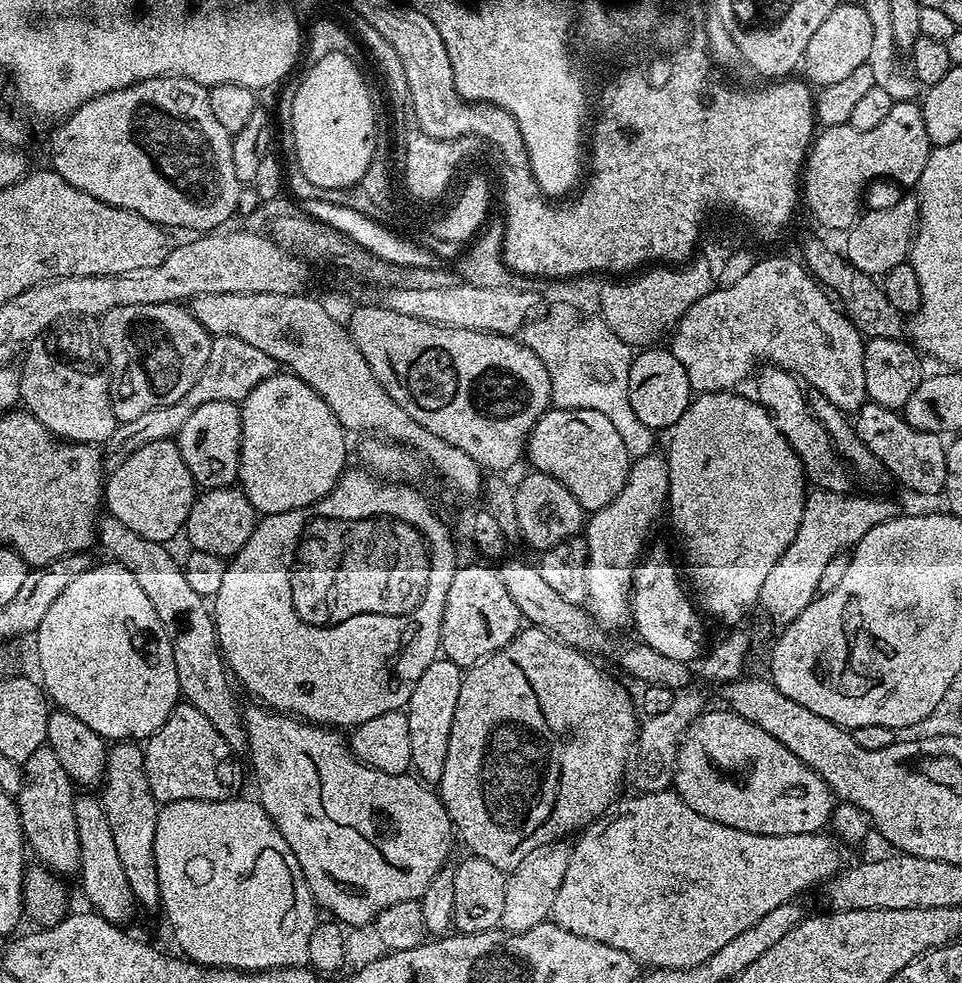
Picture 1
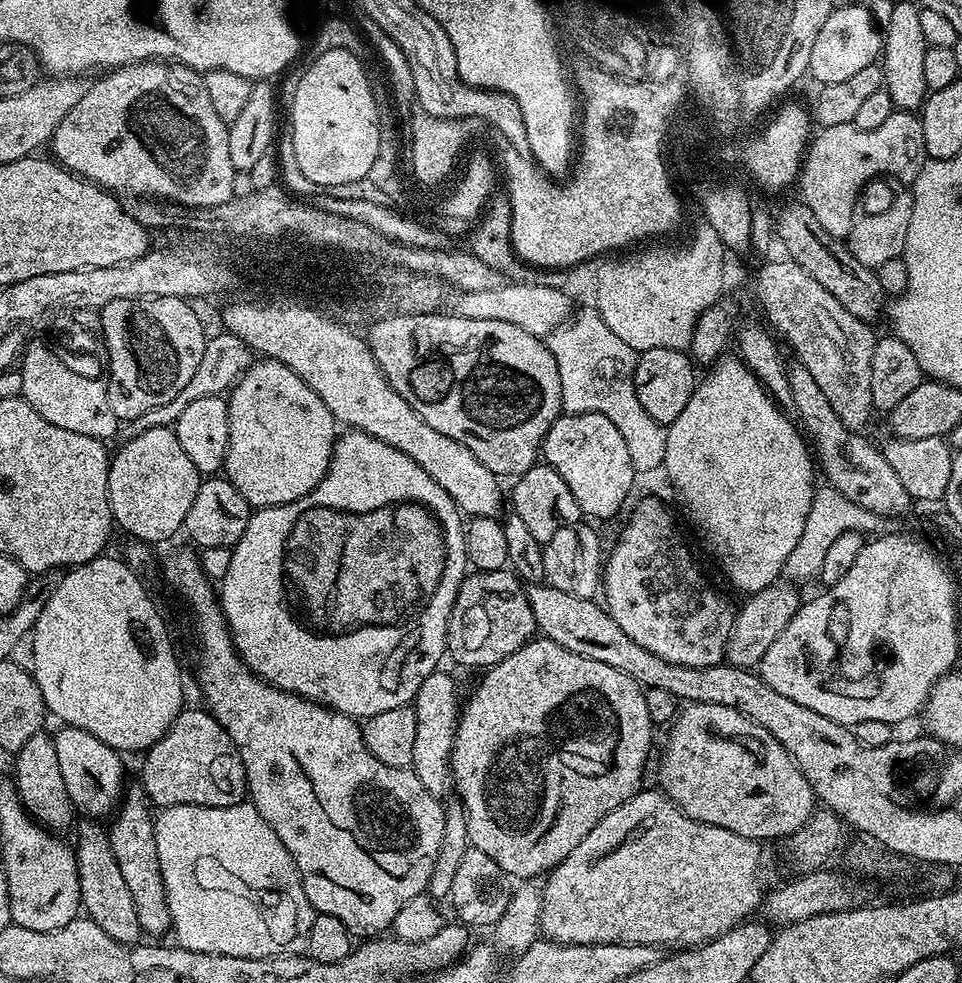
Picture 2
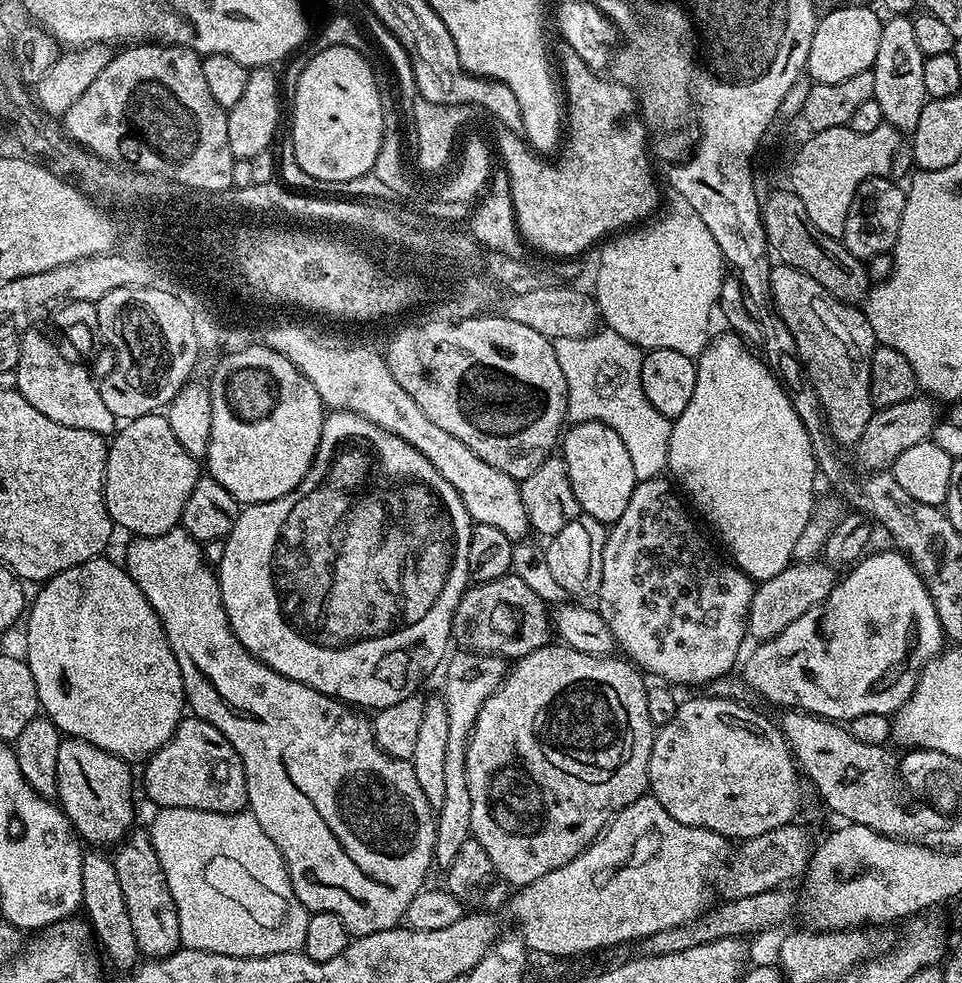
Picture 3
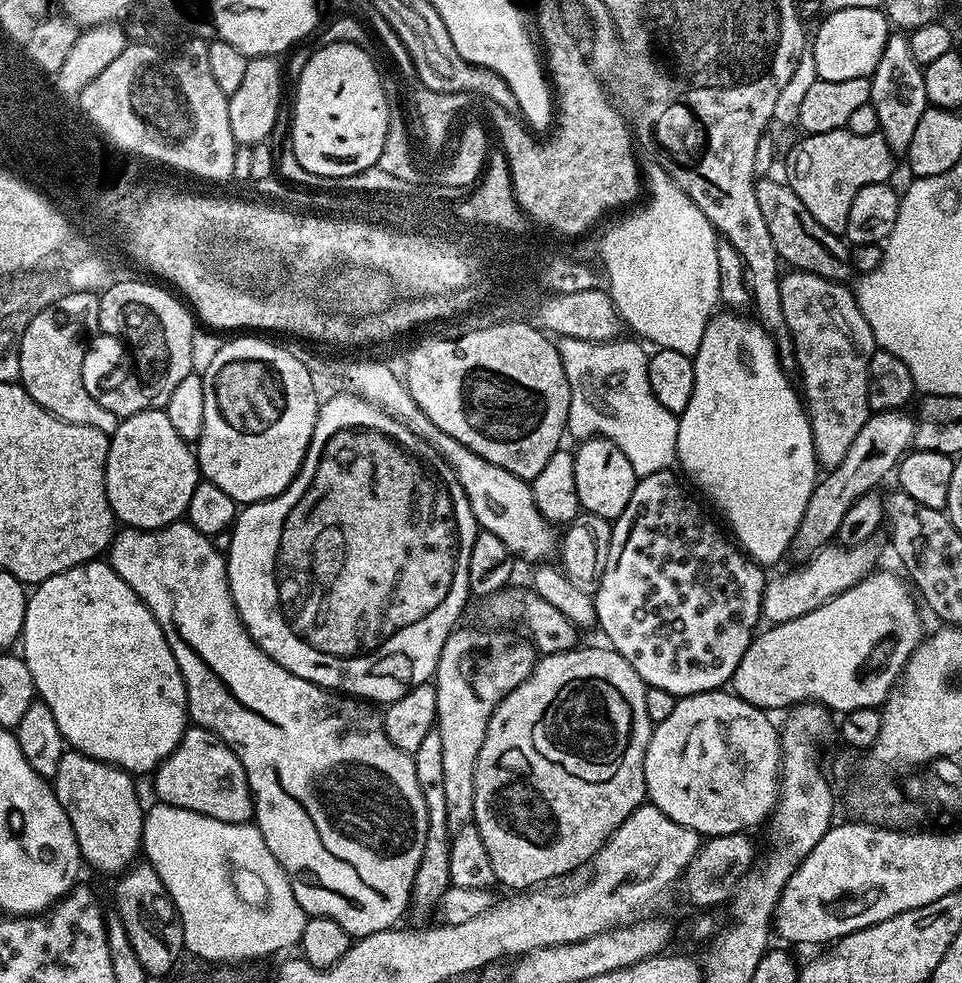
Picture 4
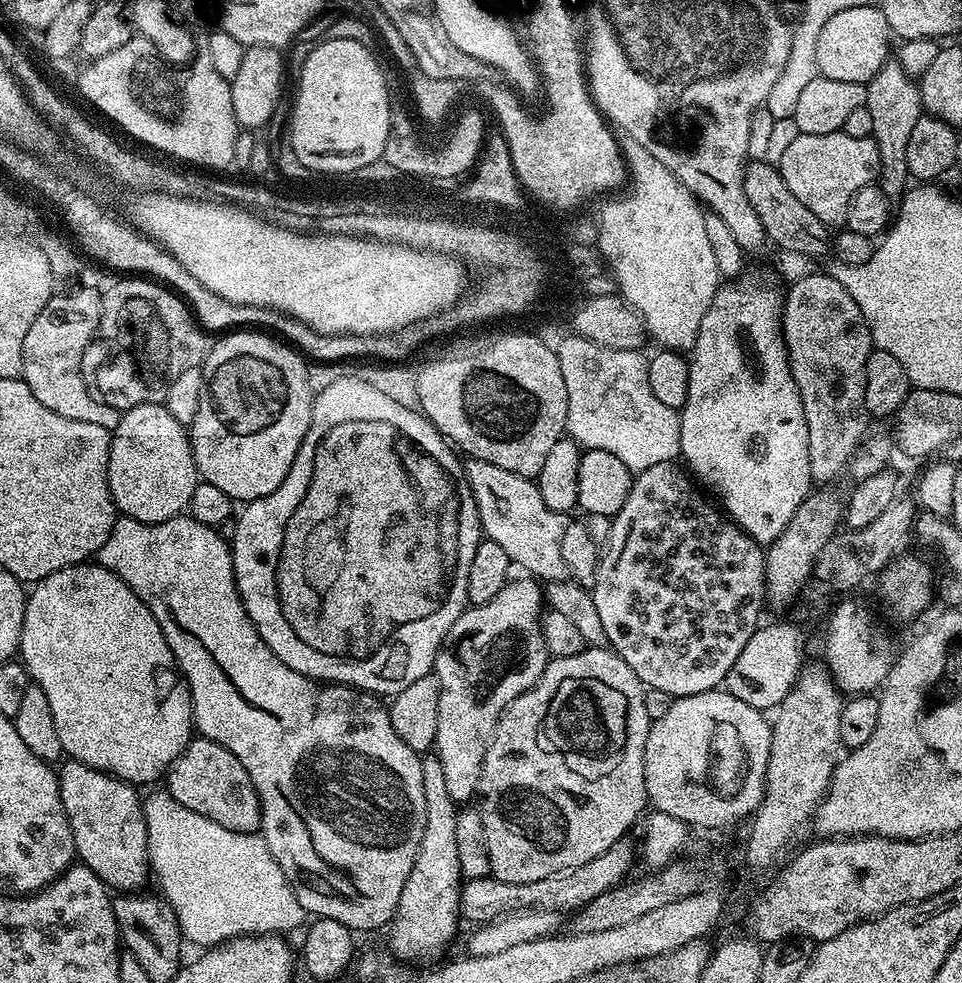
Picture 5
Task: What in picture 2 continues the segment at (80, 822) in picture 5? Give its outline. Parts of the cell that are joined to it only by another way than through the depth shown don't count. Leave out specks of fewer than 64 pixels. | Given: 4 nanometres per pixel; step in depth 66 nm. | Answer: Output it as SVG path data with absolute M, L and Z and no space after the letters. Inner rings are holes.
M67 726L52 736L54 750L58 750L58 766L62 766L62 782L66 784L66 794L73 809L84 818L104 818L117 807L124 784L124 764L121 753L114 751L106 742ZM109 811L109 812L108 812ZM81 812L81 813L80 813ZM108 812L108 813L107 813Z

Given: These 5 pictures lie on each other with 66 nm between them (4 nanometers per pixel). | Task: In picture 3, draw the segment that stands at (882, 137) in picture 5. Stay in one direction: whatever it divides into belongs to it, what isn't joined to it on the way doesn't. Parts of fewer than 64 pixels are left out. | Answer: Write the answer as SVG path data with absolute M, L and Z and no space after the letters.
M894 14L883 21L881 37L878 40L878 53L871 69L874 74L874 96L882 109L885 123L893 125L901 132L916 128L922 106L928 99L926 82L923 81L926 57L915 40L911 17Z

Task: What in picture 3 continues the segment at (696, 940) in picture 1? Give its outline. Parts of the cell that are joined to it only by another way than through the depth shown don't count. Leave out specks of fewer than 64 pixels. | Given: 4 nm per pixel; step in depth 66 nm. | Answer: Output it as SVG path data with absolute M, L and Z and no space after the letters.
M645 794L616 813L591 846L566 862L566 866L558 866L558 870L550 870L550 874L542 874L542 878L513 891L506 911L516 919L525 945L533 953L541 952L544 956L580 956L627 940L642 942L650 934L658 934L658 930L682 926L709 910L708 899L714 896L710 877L724 856L724 844L725 837L716 832L686 826L670 818L655 796Z

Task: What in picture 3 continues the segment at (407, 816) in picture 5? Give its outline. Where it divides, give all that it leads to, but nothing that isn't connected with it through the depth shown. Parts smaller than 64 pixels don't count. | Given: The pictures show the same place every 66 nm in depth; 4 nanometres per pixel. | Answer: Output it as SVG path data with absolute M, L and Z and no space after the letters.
M179 526L157 536L137 536L131 541L128 553L125 554L123 563L128 569L130 578L142 590L142 594L150 602L155 610L156 617L164 625L164 633L168 639L170 650L180 667L182 682L184 683L184 699L191 715L200 720L210 722L214 730L218 730L234 746L238 758L242 758L242 766L246 774L246 794L248 795L247 811L254 818L258 818L258 826L266 830L270 842L278 846L278 850L284 859L284 865L294 885L294 894L298 902L308 909L309 913L329 912L338 914L346 926L346 930L353 937L374 934L382 930L390 930L397 927L405 919L408 907L412 899L425 887L424 879L428 876L428 867L433 867L434 842L436 841L436 818L434 809L422 794L422 786L418 786L418 778L414 778L414 766L411 760L395 760L390 754L386 754L376 744L372 733L371 719L363 711L357 710L353 705L345 704L343 700L335 700L332 696L322 694L302 682L294 682L266 666L258 658L254 658L244 649L242 642L238 640L230 622L226 618L226 610L220 593L220 578L214 571L213 565L204 559L204 550L201 541L196 540L185 528Z

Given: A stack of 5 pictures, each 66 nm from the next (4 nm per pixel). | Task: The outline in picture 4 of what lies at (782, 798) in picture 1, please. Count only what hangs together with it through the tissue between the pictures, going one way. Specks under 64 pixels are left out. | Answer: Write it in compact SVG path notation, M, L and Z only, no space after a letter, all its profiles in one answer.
M728 690L699 692L693 696L679 697L673 712L661 724L655 725L652 730L652 737L648 743L646 758L644 759L647 799L655 808L662 810L662 814L666 814L666 818L678 822L678 826L686 826L690 830L694 830L701 838L725 836L735 832L747 833L752 830L748 828L756 828L760 823L761 827L771 817L772 811L776 809L776 800L780 796L780 733L777 725L772 725L772 720L768 716L771 715L765 709L755 708L753 704Z

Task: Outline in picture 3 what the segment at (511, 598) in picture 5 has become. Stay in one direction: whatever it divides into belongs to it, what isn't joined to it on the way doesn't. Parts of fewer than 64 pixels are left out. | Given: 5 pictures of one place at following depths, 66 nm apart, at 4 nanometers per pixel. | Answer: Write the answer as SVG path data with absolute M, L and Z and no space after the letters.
M460 650L457 653L456 657L453 655L447 661L446 667L443 669L445 672L442 699L448 711L450 735L446 741L446 795L442 797L442 806L435 809L434 812L436 841L432 855L435 867L437 869L440 867L441 870L447 870L451 866L454 858L457 857L458 850L465 845L468 837L472 835L470 786L466 782L466 750L464 747L468 745L468 738L472 734L472 727L476 721L478 710L486 698L496 692L497 688L500 687L500 681L506 675L506 664L503 659L467 650Z

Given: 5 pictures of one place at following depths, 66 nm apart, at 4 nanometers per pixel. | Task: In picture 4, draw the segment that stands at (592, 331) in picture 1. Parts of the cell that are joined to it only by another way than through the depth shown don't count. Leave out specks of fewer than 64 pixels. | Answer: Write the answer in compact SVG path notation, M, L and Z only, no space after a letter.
M636 338L624 339L606 340L602 344L595 344L589 340L559 341L562 366L570 382L570 414L567 431L571 435L573 432L577 441L586 440L590 436L601 436L614 442L614 446L618 446L618 450L622 450L622 454L630 458L630 466L634 466L634 474L639 478L671 469L676 464L678 416L677 413L666 410L666 406L662 406L662 402L658 402L658 398L654 398L650 390L649 353L644 352L645 345Z

